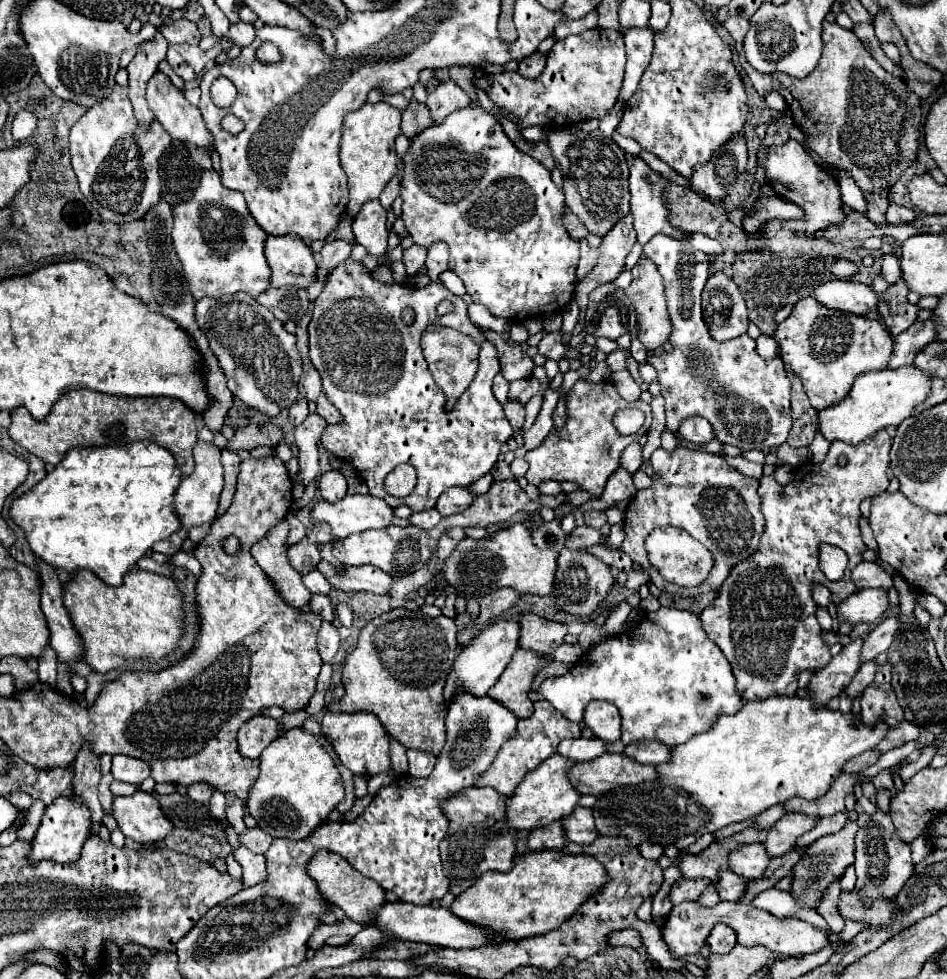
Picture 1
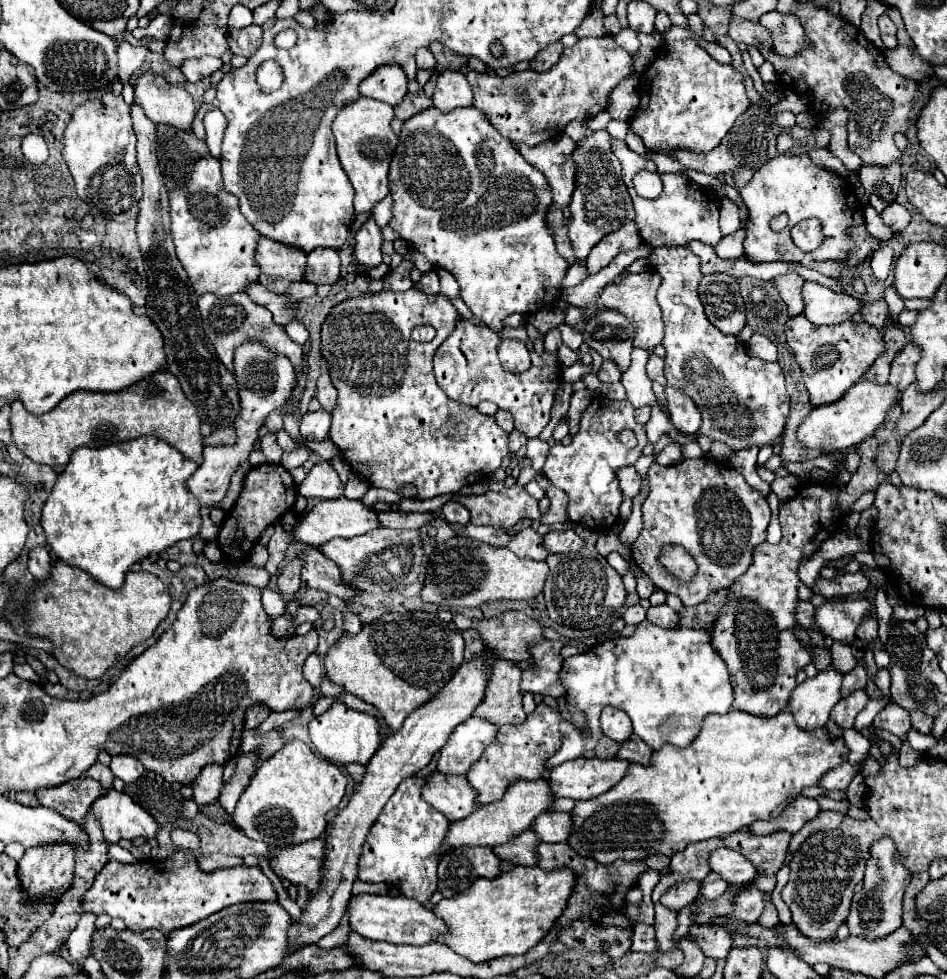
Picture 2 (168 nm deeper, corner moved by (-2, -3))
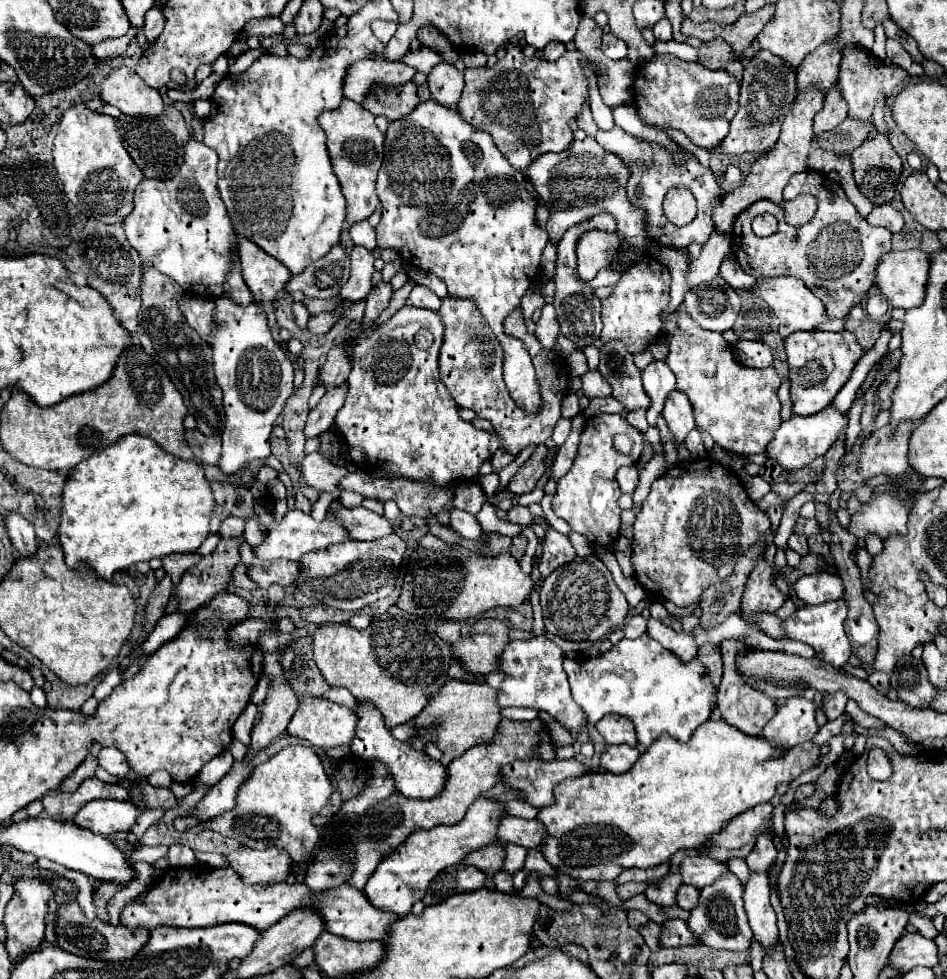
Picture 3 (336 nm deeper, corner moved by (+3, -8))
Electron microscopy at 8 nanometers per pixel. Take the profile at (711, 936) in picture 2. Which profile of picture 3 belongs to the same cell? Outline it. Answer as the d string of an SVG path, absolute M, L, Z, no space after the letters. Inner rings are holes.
M680 918L674 920L666 920L662 924L662 934L660 934L660 946L668 948L668 946L688 946L688 944L698 944L698 940L694 938L694 934L686 928L686 922Z

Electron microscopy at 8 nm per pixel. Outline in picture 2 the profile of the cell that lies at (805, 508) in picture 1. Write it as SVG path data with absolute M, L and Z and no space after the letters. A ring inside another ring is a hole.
M875 437L865 439L863 443L849 449L849 453L857 453L861 457L857 471L851 475L851 481L843 489L833 489L823 483L805 483L799 493L779 503L779 525L783 537L777 545L761 543L755 547L751 567L735 579L729 587L729 599L715 617L711 627L711 645L725 661L731 683L735 689L733 709L747 711L761 717L771 717L789 707L791 691L797 687L797 673L803 671L809 663L813 663L813 651L805 647L793 633L797 623L797 603L799 603L799 565L805 557L811 557L823 541L823 533L829 528L828 519L843 519L849 515L851 505L867 491L875 491L879 483L889 479L877 463L879 441ZM831 505L835 505L832 507ZM816 545L816 548L810 548ZM769 595L769 599L767 599ZM775 595L781 595L781 607L773 609ZM767 603L771 609L767 609ZM777 611L777 613L775 613Z

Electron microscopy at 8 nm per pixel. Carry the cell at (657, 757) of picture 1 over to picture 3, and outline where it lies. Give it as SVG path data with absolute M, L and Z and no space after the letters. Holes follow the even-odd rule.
M608 746L606 752L600 758L600 768L612 772L612 774L622 774L632 768L632 764L638 760L640 752L632 746Z

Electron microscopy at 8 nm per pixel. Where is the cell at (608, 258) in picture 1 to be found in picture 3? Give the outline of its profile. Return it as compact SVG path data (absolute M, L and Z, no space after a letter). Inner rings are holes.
M600 230L586 232L586 236L578 240L578 276L582 280L592 280L598 270L610 266L618 246L620 240L616 234Z

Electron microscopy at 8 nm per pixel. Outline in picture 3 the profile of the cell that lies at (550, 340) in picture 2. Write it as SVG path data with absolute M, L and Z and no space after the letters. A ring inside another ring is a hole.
M546 304L546 306L542 308L542 316L540 316L540 320L536 322L534 334L536 334L536 338L540 340L540 344L542 344L544 348L554 348L556 338L558 338L558 320L552 304Z

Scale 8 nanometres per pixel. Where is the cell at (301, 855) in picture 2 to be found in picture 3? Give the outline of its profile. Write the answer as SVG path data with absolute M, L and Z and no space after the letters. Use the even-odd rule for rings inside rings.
M242 846L238 852L226 856L228 866L236 870L246 884L274 884L286 880L292 860L282 848L252 850Z

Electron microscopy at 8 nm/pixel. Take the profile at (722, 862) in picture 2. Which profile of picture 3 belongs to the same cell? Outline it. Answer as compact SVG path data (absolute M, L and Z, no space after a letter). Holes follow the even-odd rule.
M688 856L680 862L680 876L684 884L692 884L696 888L704 888L706 884L712 884L718 876L722 876L728 870L726 864L716 862L708 856Z

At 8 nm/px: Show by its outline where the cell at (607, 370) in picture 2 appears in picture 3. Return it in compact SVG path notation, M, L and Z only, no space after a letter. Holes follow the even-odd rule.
M598 370L588 372L588 376L582 376L582 392L586 398L606 398L610 396L610 384L606 384L606 380L602 378L602 374Z

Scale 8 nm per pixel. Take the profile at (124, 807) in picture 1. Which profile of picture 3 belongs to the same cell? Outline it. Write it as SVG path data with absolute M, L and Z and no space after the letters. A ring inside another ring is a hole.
M92 800L74 814L72 822L100 836L112 836L116 832L130 832L136 818L138 808L134 808L130 802Z

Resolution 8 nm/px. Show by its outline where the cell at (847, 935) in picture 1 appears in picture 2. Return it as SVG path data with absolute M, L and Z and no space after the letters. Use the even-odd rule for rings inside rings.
M883 837L871 843L871 859L867 861L867 867L865 867L863 891L857 891L851 903L851 913L849 913L851 933L855 933L857 937L877 939L877 937L889 935L895 929L899 929L901 913L903 913L903 893L909 887L911 877L913 875L903 867L901 855L891 839Z

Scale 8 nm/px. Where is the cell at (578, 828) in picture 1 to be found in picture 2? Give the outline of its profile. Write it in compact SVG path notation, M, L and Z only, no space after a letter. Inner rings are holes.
M553 811L553 815L539 815L539 819L535 819L533 831L545 843L565 843L567 835L571 835L571 813Z

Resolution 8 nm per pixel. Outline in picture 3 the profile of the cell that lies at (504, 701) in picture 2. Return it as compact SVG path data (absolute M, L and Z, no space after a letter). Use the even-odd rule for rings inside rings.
M448 680L426 704L426 708L414 718L414 726L424 728L436 728L434 744L440 748L442 758L440 762L444 766L450 764L450 760L462 756L472 746L482 744L484 740L492 740L498 730L500 722L500 706L496 704L498 690L490 688L488 684L470 684L460 680Z

